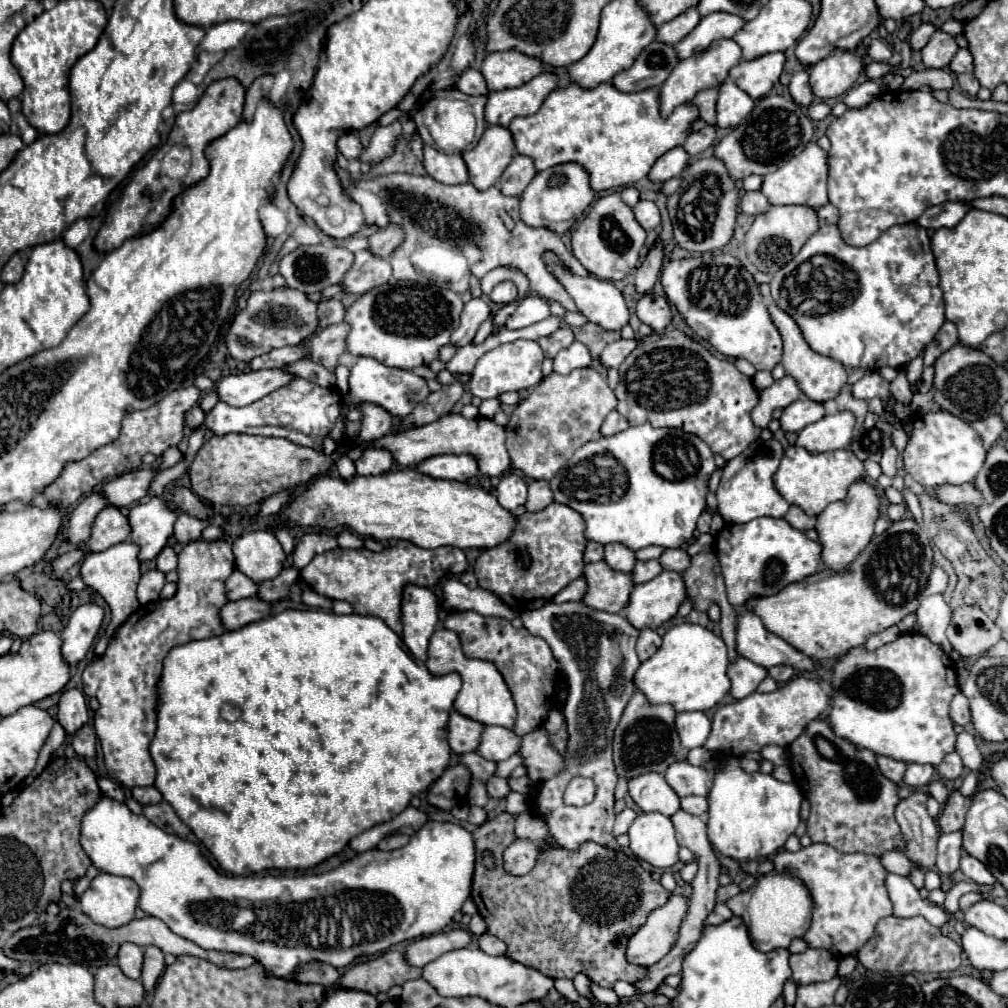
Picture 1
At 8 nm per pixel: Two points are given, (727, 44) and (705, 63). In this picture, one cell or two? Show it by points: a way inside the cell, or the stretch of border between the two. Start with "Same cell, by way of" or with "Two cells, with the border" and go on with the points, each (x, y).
Same cell, by way of (716, 51)

